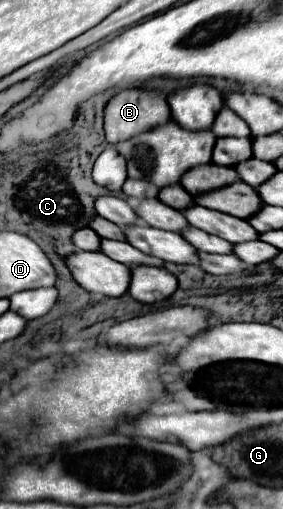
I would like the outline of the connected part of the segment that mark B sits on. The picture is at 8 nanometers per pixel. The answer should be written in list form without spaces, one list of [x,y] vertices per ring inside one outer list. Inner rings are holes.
[[[125,88],[125,90],[119,90],[105,104],[105,134],[107,134],[109,144],[127,140],[127,138],[131,138],[135,134],[141,134],[143,130],[149,130],[149,128],[155,128],[159,124],[165,124],[167,120],[171,120],[171,112],[169,112],[165,94],[157,92],[157,90]]]

